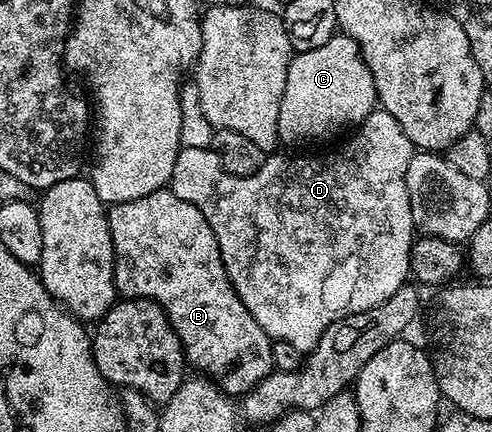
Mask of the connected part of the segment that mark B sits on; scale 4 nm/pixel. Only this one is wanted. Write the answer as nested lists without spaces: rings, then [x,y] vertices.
[[[160,190],[153,194],[145,194],[145,198],[137,198],[133,202],[121,202],[120,204],[110,205],[107,218],[109,230],[112,232],[113,250],[115,251],[115,286],[118,295],[123,298],[147,300],[149,292],[157,294],[157,286],[153,282],[155,274],[157,274],[159,276],[159,296],[161,296],[159,305],[165,310],[165,314],[169,318],[177,338],[183,343],[183,355],[186,363],[190,367],[192,364],[193,367],[200,368],[198,370],[200,373],[205,374],[208,380],[214,381],[220,391],[226,392],[232,398],[242,398],[251,392],[253,386],[257,382],[261,382],[273,370],[273,354],[271,353],[273,341],[271,337],[265,334],[265,330],[261,330],[257,318],[253,318],[253,314],[249,314],[245,302],[241,302],[241,298],[235,293],[235,287],[231,284],[229,274],[223,265],[221,250],[217,246],[217,238],[213,234],[209,222],[205,222],[205,214],[201,214],[201,210],[197,210],[197,206],[185,202],[185,198],[177,198],[177,194],[173,194],[170,190]]]

